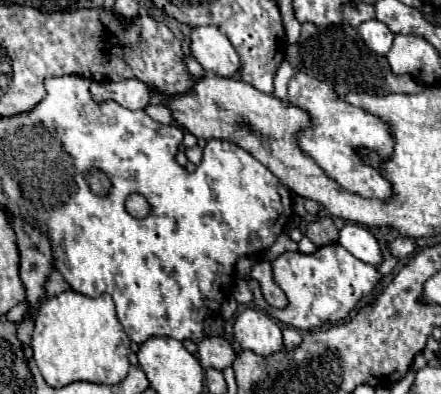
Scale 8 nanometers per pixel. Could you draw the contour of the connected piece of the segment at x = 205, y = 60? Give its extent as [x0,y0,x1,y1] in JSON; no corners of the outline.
[191,25,241,77]

